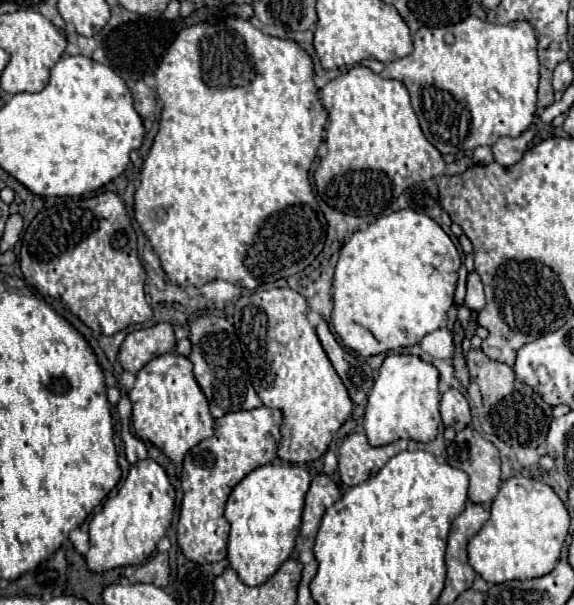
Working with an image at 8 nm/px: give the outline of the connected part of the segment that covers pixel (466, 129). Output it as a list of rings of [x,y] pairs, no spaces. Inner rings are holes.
[[[467,17],[455,25],[422,26],[413,35],[413,51],[407,57],[385,65],[381,75],[385,79],[397,79],[405,83],[425,137],[441,153],[469,151],[479,145],[493,145],[503,135],[519,137],[525,129],[529,129],[537,109],[537,37],[527,21],[493,25],[481,21],[479,17]]]

